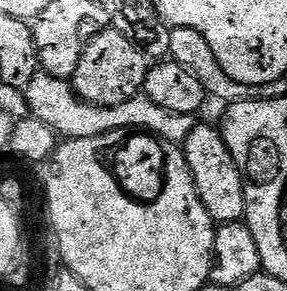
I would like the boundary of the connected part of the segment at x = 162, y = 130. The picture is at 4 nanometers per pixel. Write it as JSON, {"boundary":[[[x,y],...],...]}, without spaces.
{"boundary":[[[42,73],[35,75],[26,89],[25,98],[31,106],[30,114],[52,127],[56,136],[64,140],[97,137],[110,131],[134,129],[158,135],[160,139],[168,139],[170,143],[181,145],[189,137],[189,133],[193,133],[197,125],[196,116],[169,113],[169,109],[161,109],[161,105],[157,105],[142,93],[125,101],[125,105],[120,107],[94,107],[92,103],[86,103],[85,100],[79,98],[68,80],[49,77]]]}

